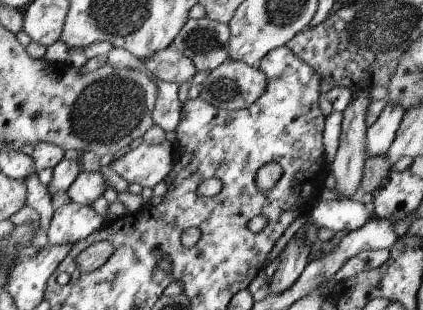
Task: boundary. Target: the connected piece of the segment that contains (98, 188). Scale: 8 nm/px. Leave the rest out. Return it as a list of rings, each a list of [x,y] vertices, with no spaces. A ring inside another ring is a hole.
[[[82,171],[65,192],[72,202],[81,206],[90,206],[92,201],[102,197],[102,193],[110,188],[108,181],[100,172]]]

